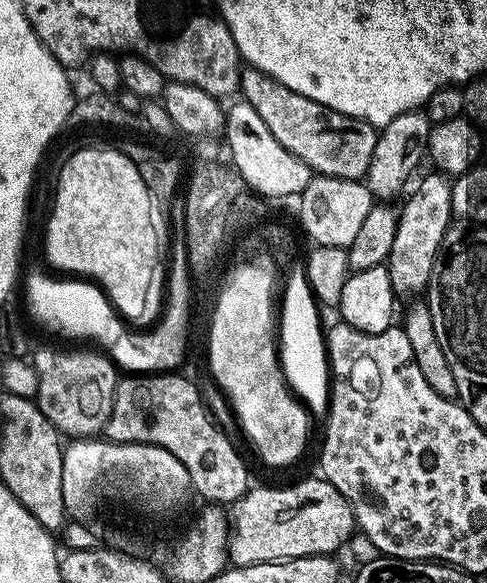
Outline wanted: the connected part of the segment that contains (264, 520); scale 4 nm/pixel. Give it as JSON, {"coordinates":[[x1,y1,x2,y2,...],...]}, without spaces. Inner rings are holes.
{"coordinates":[[324,477,316,478,301,479,290,487,254,486,232,504,228,562,235,567,246,567,260,563,278,563,284,559,298,559,308,555,333,555,340,547,342,550,355,534,353,510,345,496,339,493,339,489,335,489]]}

